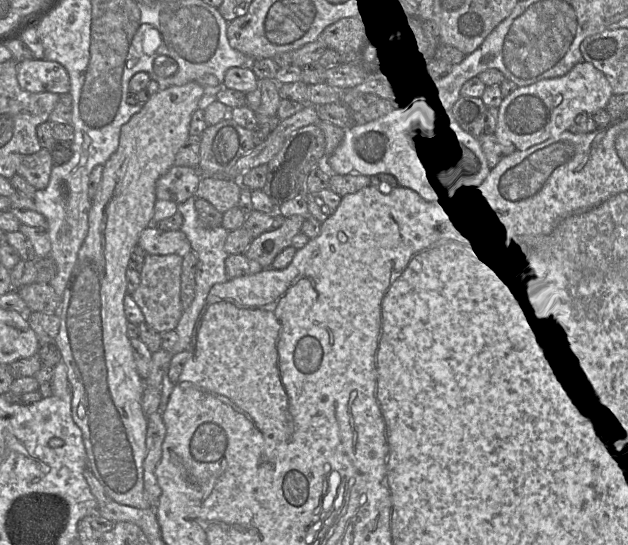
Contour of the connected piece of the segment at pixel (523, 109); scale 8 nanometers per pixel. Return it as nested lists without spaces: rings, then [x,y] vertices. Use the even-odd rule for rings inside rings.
[[[581,61],[563,76],[514,87],[508,95],[503,96],[497,107],[496,126],[492,135],[503,145],[525,150],[568,130],[576,122],[577,115],[591,116],[605,109],[612,95],[611,86],[604,74],[591,63]]]

